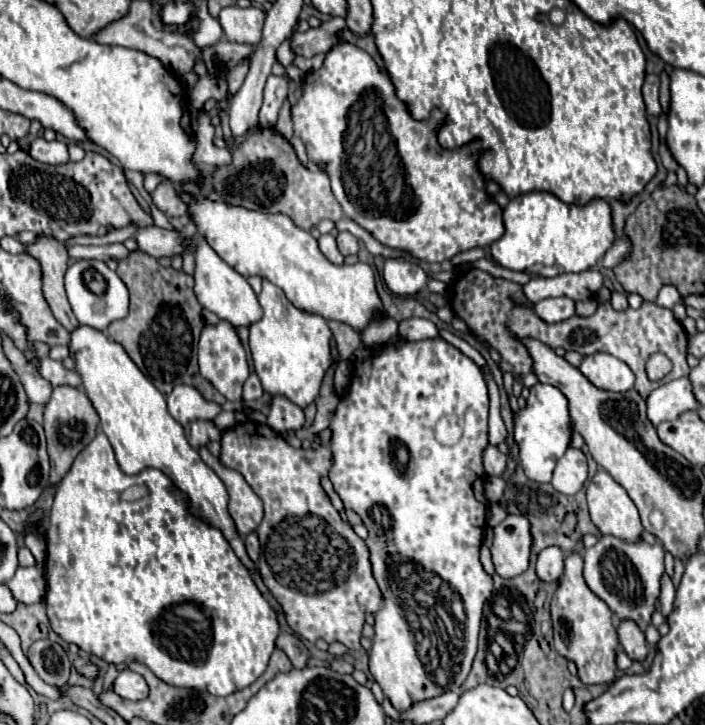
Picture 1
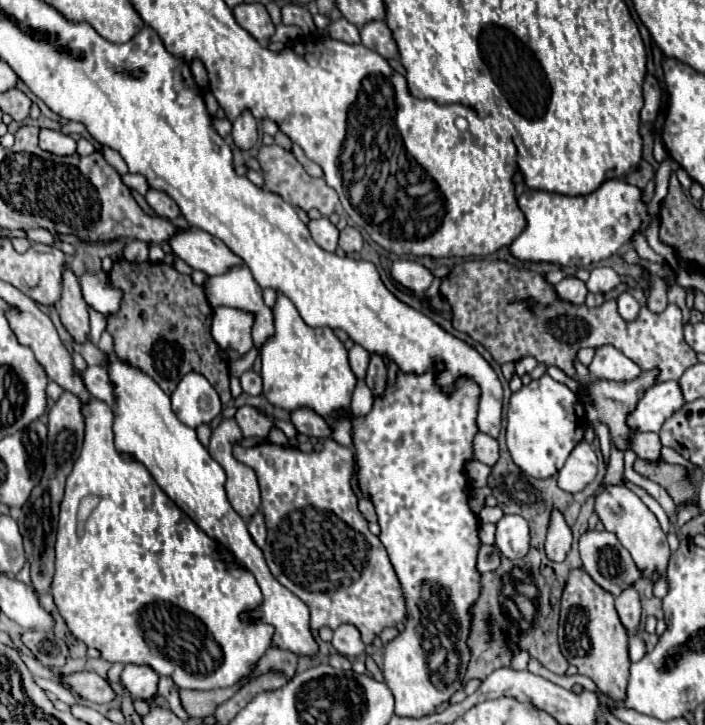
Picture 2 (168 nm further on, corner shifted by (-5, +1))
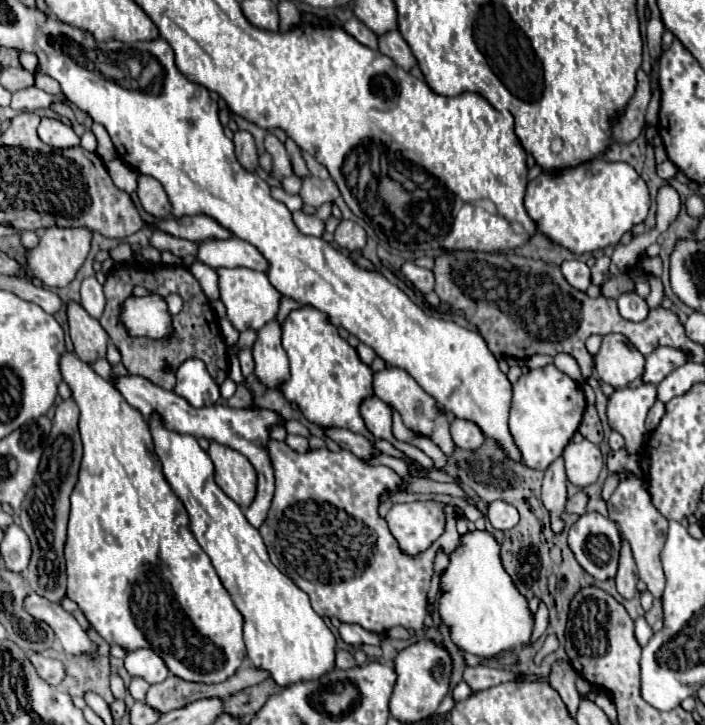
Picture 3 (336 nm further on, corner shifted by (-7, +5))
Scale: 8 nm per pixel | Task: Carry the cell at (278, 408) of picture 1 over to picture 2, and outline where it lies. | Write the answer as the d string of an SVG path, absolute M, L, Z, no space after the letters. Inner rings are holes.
M299 408L291 412L291 422L295 424L295 428L305 434L305 436L315 436L315 438L331 438L333 428L313 410L309 408Z

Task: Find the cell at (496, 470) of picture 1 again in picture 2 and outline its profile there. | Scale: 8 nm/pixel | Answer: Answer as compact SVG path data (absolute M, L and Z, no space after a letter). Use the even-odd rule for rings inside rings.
M477 432L475 438L473 438L473 458L487 464L487 466L493 466L499 458L499 444L495 438L483 434L483 432Z

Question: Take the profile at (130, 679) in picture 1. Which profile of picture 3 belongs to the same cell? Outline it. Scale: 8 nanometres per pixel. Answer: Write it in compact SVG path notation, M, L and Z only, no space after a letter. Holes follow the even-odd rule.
M135 650L125 658L125 670L133 678L143 678L147 684L163 682L169 676L165 662L153 650Z

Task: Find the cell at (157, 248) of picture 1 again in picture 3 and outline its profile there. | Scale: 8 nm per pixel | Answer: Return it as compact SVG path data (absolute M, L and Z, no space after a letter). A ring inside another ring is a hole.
M239 238L227 240L205 240L197 244L197 260L211 268L251 268L251 270L267 270L267 260L249 244Z

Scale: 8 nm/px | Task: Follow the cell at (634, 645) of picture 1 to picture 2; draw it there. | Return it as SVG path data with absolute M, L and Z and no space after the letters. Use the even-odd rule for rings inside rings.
M635 586L625 588L617 598L615 598L615 608L619 612L619 618L623 626L627 628L629 634L637 634L637 626L641 620L641 602Z

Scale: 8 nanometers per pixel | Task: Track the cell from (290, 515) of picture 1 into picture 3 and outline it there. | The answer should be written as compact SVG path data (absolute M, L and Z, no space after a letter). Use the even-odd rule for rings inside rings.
M277 440L267 444L267 452L275 472L277 490L269 508L269 516L259 532L265 540L271 562L309 596L313 610L323 618L327 616L337 618L339 622L355 622L377 634L383 634L393 626L419 632L427 616L425 600L435 572L435 556L439 550L453 554L459 544L459 532L455 528L451 510L447 510L447 530L443 538L439 538L431 550L419 554L419 558L407 558L387 530L387 522L377 514L379 494L385 490L395 490L401 484L401 478L391 468L369 466L349 450L331 452L327 448L319 448L299 454L285 442Z

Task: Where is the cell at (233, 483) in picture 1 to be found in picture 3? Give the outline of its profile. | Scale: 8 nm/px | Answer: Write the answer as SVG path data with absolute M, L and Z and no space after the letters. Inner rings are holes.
M211 440L207 454L215 464L215 482L219 488L235 500L241 510L247 510L257 494L257 472L249 458L215 440Z

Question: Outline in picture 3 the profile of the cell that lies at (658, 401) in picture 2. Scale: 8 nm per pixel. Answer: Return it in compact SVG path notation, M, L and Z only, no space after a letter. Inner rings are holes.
M641 384L637 388L615 390L607 404L607 416L613 430L625 438L629 454L641 454L645 450L649 432L645 420L653 404L657 402L657 388L653 384Z

